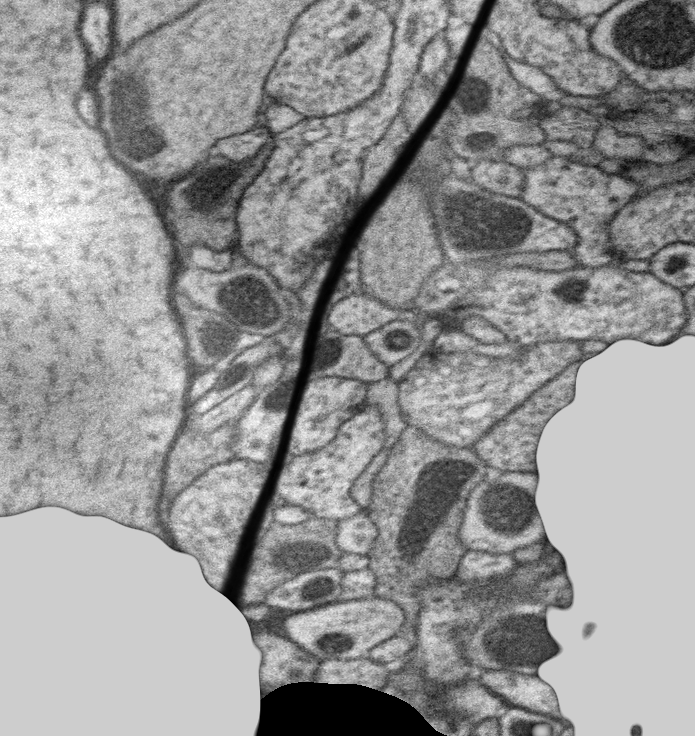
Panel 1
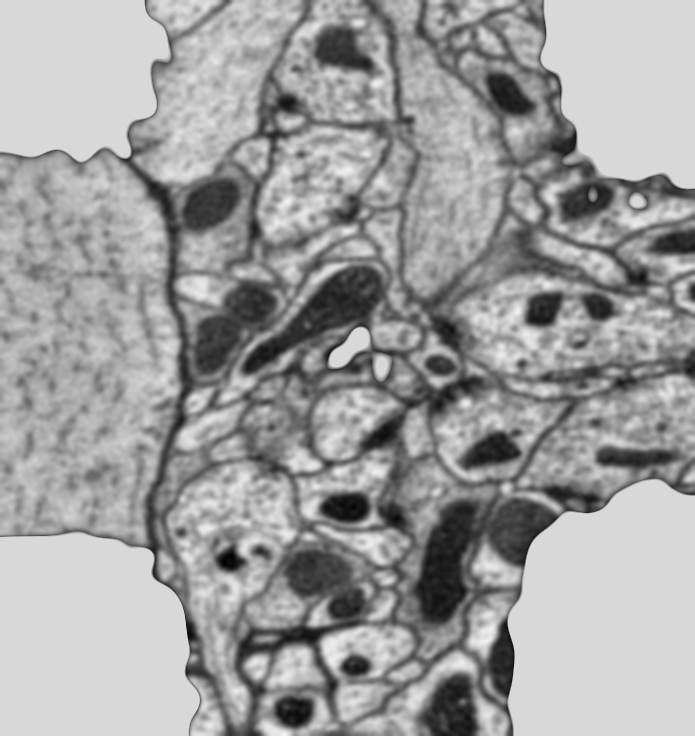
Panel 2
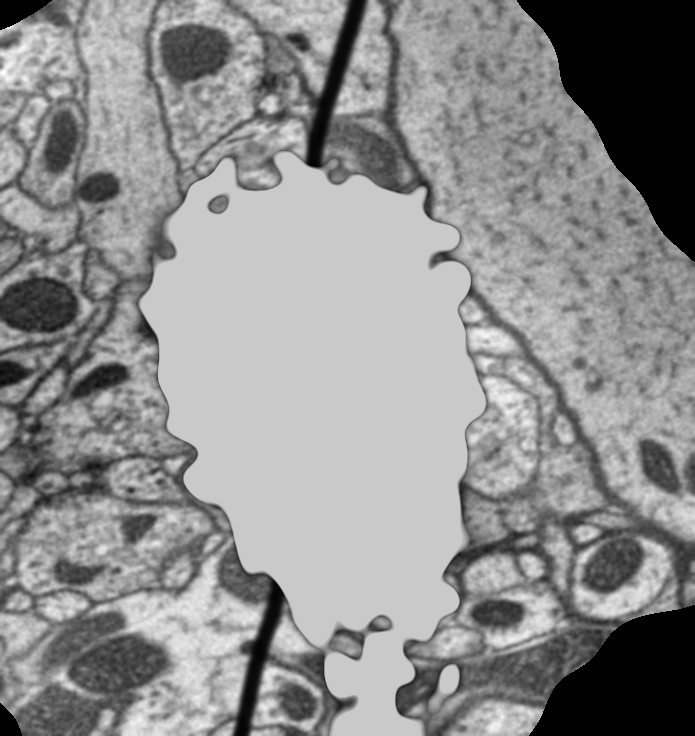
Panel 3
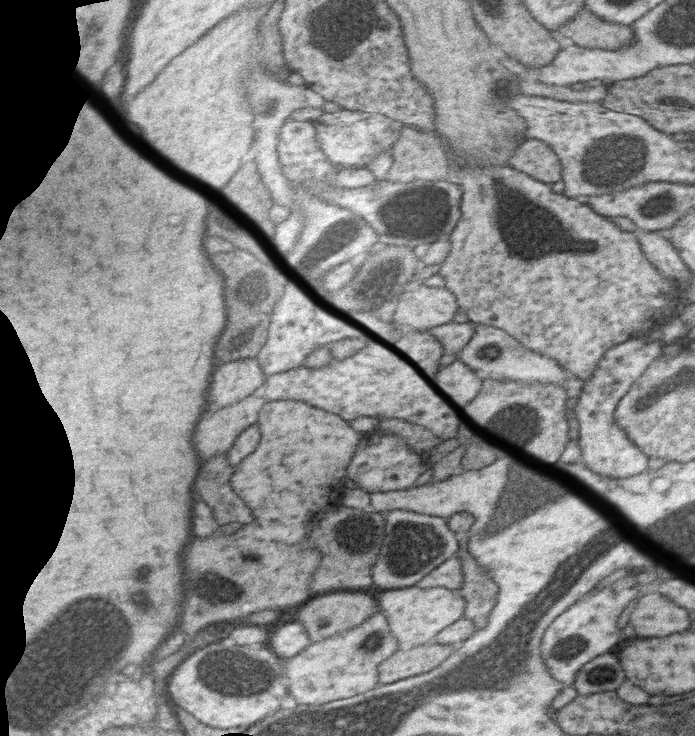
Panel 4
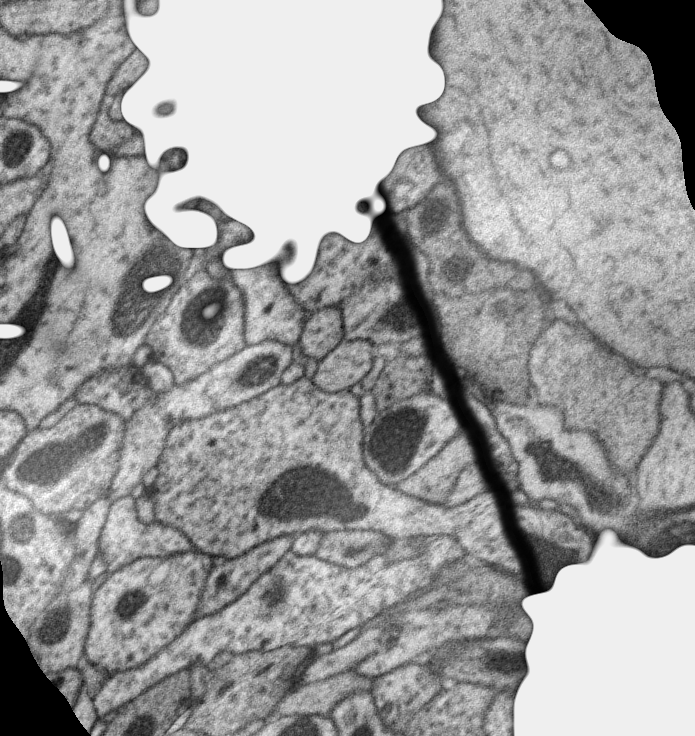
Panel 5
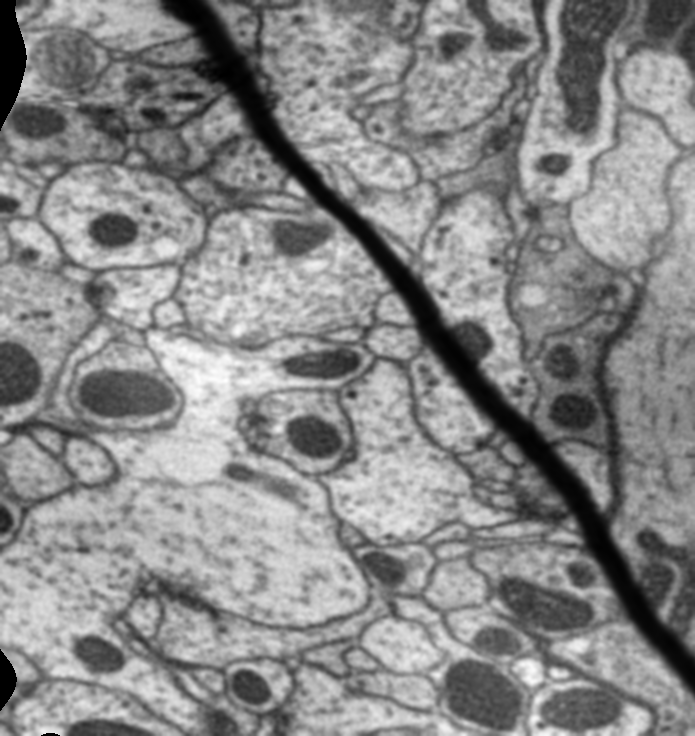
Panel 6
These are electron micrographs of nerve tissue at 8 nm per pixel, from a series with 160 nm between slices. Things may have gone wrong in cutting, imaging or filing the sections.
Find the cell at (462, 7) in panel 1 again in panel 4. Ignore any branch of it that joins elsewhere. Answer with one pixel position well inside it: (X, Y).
(586, 31)

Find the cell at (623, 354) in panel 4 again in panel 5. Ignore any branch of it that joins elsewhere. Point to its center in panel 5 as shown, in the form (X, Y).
(124, 390)

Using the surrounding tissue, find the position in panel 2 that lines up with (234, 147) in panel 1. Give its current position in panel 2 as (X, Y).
(246, 146)

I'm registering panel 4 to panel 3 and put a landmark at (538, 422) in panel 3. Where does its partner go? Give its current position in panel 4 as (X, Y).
(235, 506)

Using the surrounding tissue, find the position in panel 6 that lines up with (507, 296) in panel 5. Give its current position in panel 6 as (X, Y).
(588, 303)

